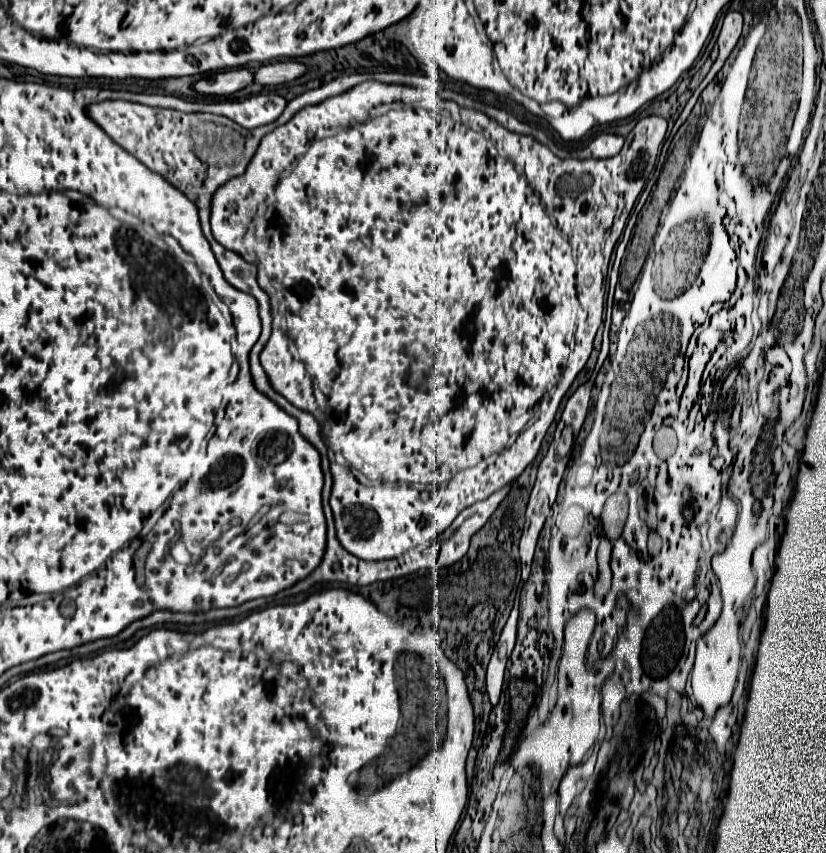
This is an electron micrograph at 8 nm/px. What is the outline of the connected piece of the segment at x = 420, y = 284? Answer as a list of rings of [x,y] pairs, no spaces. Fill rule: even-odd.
[[[409,42],[407,45],[414,70],[427,77],[424,87],[365,81],[319,105],[301,109],[291,121],[279,125],[275,131],[263,137],[259,151],[249,163],[247,171],[239,179],[231,179],[219,187],[211,201],[211,229],[215,239],[227,249],[235,247],[235,243],[241,243],[239,253],[249,261],[255,245],[257,265],[263,263],[267,271],[265,273],[259,267],[259,285],[271,297],[273,333],[261,351],[261,365],[275,391],[279,391],[299,409],[311,411],[317,415],[317,419],[323,419],[323,439],[329,447],[327,456],[333,477],[333,493],[329,503],[335,517],[337,537],[349,553],[367,561],[399,557],[419,543],[433,543],[465,507],[487,499],[495,491],[515,481],[536,458],[563,397],[594,349],[593,342],[601,326],[603,313],[603,283],[613,247],[625,229],[635,199],[643,191],[645,181],[657,163],[661,143],[667,133],[667,121],[663,117],[651,115],[637,121],[637,125],[627,135],[621,153],[615,157],[585,161],[559,159],[547,147],[535,143],[535,139],[511,133],[479,111],[463,109],[455,101],[439,99],[436,85],[441,80],[440,72],[445,71],[429,59],[419,59],[411,51]],[[315,385],[319,385],[327,397],[325,409],[319,407],[319,393],[315,393]]]

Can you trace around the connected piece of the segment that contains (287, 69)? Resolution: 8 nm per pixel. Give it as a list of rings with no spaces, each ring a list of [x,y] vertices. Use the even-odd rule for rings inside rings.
[[[277,61],[265,63],[253,71],[253,83],[257,85],[281,85],[297,79],[305,73],[305,65],[295,61]]]

